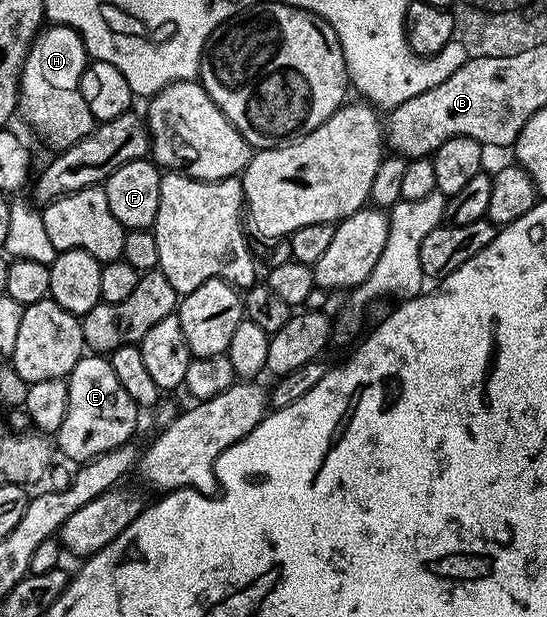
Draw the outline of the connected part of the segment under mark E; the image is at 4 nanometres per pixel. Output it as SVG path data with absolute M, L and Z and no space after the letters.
M85 354L66 377L68 382L68 405L66 418L58 433L58 448L75 462L92 460L98 454L114 450L133 439L132 431L136 428L136 404L122 390L118 374L114 374L111 359L104 354Z

